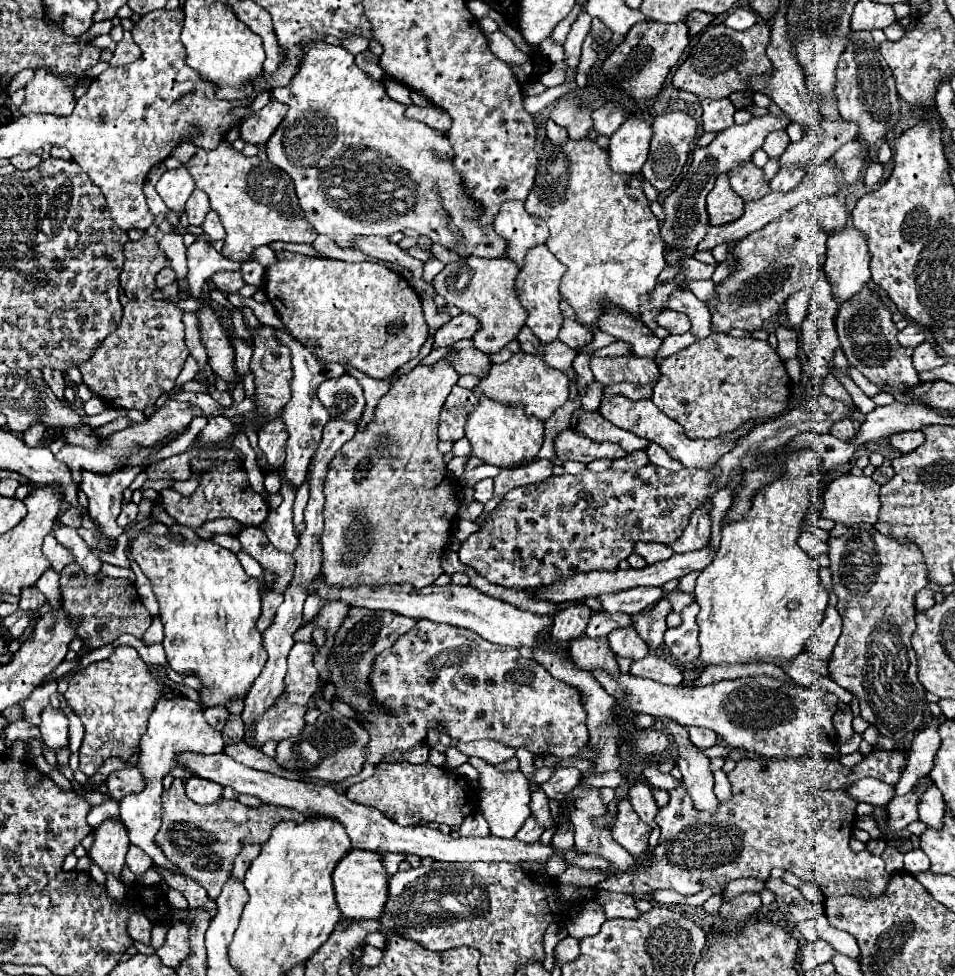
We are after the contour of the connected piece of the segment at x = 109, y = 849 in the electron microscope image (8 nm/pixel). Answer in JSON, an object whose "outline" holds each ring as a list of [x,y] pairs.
{"outline":[[[106,819],[94,829],[94,843],[90,855],[104,873],[120,875],[128,845],[128,829],[124,827],[124,823],[120,823],[118,819]]]}

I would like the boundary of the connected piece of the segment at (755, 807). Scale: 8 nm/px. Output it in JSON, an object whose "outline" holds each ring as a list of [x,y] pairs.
{"outline":[[[900,749],[872,751],[854,767],[844,767],[836,759],[828,757],[740,759],[736,769],[728,773],[728,781],[732,785],[732,799],[722,801],[716,813],[696,811],[684,785],[678,785],[676,789],[670,791],[668,805],[662,807],[656,815],[656,825],[662,831],[658,845],[650,851],[646,859],[634,863],[628,873],[604,879],[596,889],[628,893],[634,897],[646,895],[654,889],[674,889],[682,895],[694,895],[706,887],[724,889],[730,881],[740,877],[756,877],[766,881],[770,871],[774,867],[780,867],[798,875],[800,879],[812,881],[824,891],[826,897],[834,895],[854,895],[860,899],[882,897],[890,881],[882,857],[874,857],[870,851],[854,853],[850,849],[858,801],[850,797],[846,789],[854,781],[864,777],[874,777],[888,785],[896,785],[904,769],[906,769],[906,753]]]}

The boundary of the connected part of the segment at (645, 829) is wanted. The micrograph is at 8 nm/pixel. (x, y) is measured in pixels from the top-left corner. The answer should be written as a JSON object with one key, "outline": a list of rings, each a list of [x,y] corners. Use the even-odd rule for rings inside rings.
{"outline":[[[622,799],[616,805],[616,817],[612,825],[612,837],[618,841],[628,853],[632,853],[636,859],[648,855],[648,835],[650,827],[636,817],[636,811],[632,805]]]}

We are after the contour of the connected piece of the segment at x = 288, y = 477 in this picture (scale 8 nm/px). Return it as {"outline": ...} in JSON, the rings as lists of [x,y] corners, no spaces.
{"outline":[[[280,333],[280,341],[284,341],[284,345],[288,345],[292,349],[292,369],[294,369],[294,379],[292,379],[292,399],[290,403],[284,407],[284,423],[288,429],[288,445],[286,445],[286,461],[282,467],[282,479],[288,481],[294,489],[298,489],[304,479],[306,479],[306,471],[308,471],[308,463],[310,457],[316,453],[318,445],[320,445],[320,437],[322,437],[322,429],[330,419],[330,413],[324,409],[324,405],[320,405],[318,397],[316,397],[316,389],[322,381],[326,379],[336,379],[344,373],[344,367],[340,363],[324,363],[318,361],[318,357],[306,349],[304,345],[300,345],[300,341],[292,339],[288,333]]]}

